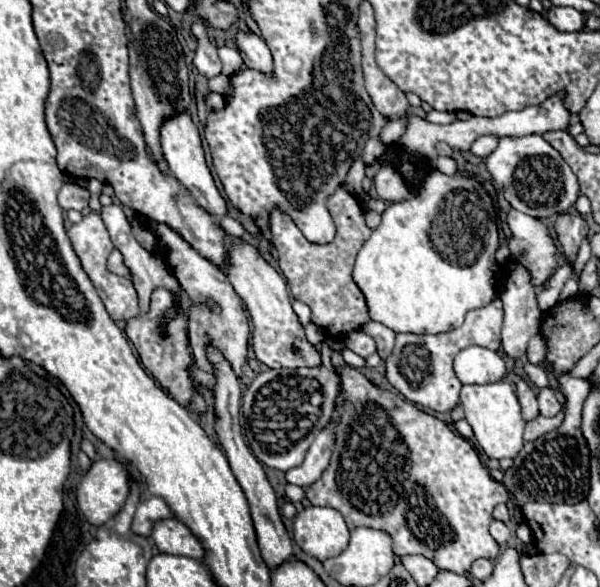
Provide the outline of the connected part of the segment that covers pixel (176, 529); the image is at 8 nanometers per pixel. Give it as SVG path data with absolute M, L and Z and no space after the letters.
M176 519L158 521L152 531L152 541L160 549L160 553L184 555L198 561L206 557L206 549L200 539L182 521Z

